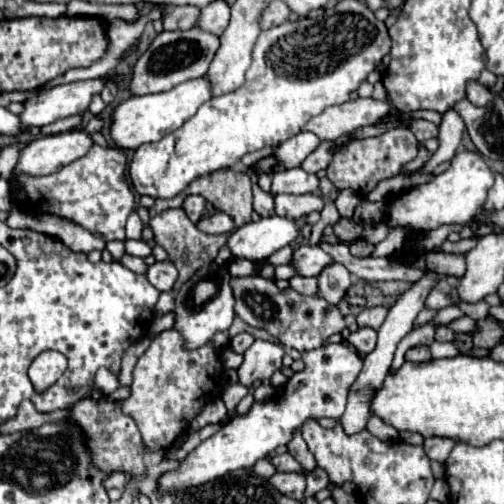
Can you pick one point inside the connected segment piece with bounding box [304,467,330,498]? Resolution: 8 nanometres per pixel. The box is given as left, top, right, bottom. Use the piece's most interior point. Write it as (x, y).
(317, 480)

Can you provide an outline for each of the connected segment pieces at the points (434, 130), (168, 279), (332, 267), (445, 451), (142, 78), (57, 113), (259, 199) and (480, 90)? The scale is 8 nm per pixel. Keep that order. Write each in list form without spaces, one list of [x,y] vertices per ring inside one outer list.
[[[414,120],[410,124],[410,130],[416,134],[418,140],[428,140],[428,138],[438,136],[438,126],[432,122],[426,122],[426,120]]]
[[[156,262],[154,266],[148,268],[146,278],[160,292],[170,292],[174,282],[176,282],[176,278],[178,278],[178,270],[176,270],[176,266],[172,262]]]
[[[332,262],[318,274],[318,294],[316,296],[336,306],[348,292],[350,284],[352,284],[350,272],[342,264]]]
[[[432,436],[432,438],[426,438],[422,448],[424,452],[432,458],[432,460],[438,460],[444,464],[444,460],[450,456],[450,450],[454,448],[454,440],[450,438],[438,438],[438,436]]]
[[[196,26],[192,30],[176,30],[176,32],[158,34],[156,40],[150,44],[150,48],[134,64],[134,74],[130,80],[132,96],[166,92],[180,82],[204,76],[218,46],[220,46],[218,36],[208,34]]]
[[[80,80],[54,86],[40,92],[36,98],[24,102],[24,110],[18,114],[22,130],[42,128],[56,120],[84,112],[96,92],[102,90],[102,80]]]
[[[254,186],[254,210],[256,210],[262,218],[274,216],[274,198],[272,198],[272,194],[260,190],[258,186]]]
[[[470,82],[468,84],[468,100],[472,104],[486,106],[488,102],[492,102],[492,98],[494,98],[494,94],[488,88],[484,88],[480,82]]]

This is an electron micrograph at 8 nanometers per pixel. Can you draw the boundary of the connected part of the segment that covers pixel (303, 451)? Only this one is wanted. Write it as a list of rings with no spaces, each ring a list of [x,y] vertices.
[[[294,430],[292,440],[286,444],[286,448],[288,448],[288,452],[290,452],[292,456],[296,456],[296,458],[298,458],[298,462],[300,462],[308,472],[316,468],[316,460],[314,460],[314,456],[310,454],[308,446],[304,444],[304,438],[302,438],[300,430]]]

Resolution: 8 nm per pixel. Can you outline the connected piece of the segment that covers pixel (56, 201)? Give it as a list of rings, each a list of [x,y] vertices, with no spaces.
[[[92,146],[88,154],[74,160],[72,164],[60,168],[48,176],[16,176],[14,180],[28,194],[28,204],[34,212],[50,212],[54,216],[68,218],[94,234],[102,234],[106,240],[124,240],[124,226],[128,214],[134,210],[134,194],[126,182],[126,156],[120,148],[102,148]]]

